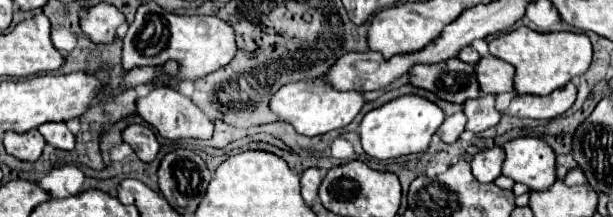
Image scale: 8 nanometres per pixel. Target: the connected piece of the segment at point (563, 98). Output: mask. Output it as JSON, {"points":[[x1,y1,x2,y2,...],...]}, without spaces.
{"points":[[568,83,562,89,556,89,556,93,550,93,548,97,514,97,506,113,514,117,554,119,564,115,574,101,576,101,576,85]]}

